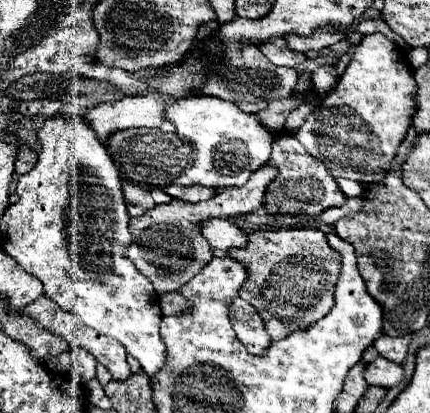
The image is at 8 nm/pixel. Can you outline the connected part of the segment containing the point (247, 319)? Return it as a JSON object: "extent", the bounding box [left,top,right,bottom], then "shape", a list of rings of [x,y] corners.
{"extent":[230,298,270,354],"shape":[[[234,298],[232,306],[230,306],[230,322],[240,338],[240,342],[246,346],[246,350],[250,354],[264,354],[270,346],[270,338],[264,330],[264,322],[258,316],[258,312],[254,310],[254,306],[250,306],[248,302],[242,302],[240,298]]]}

